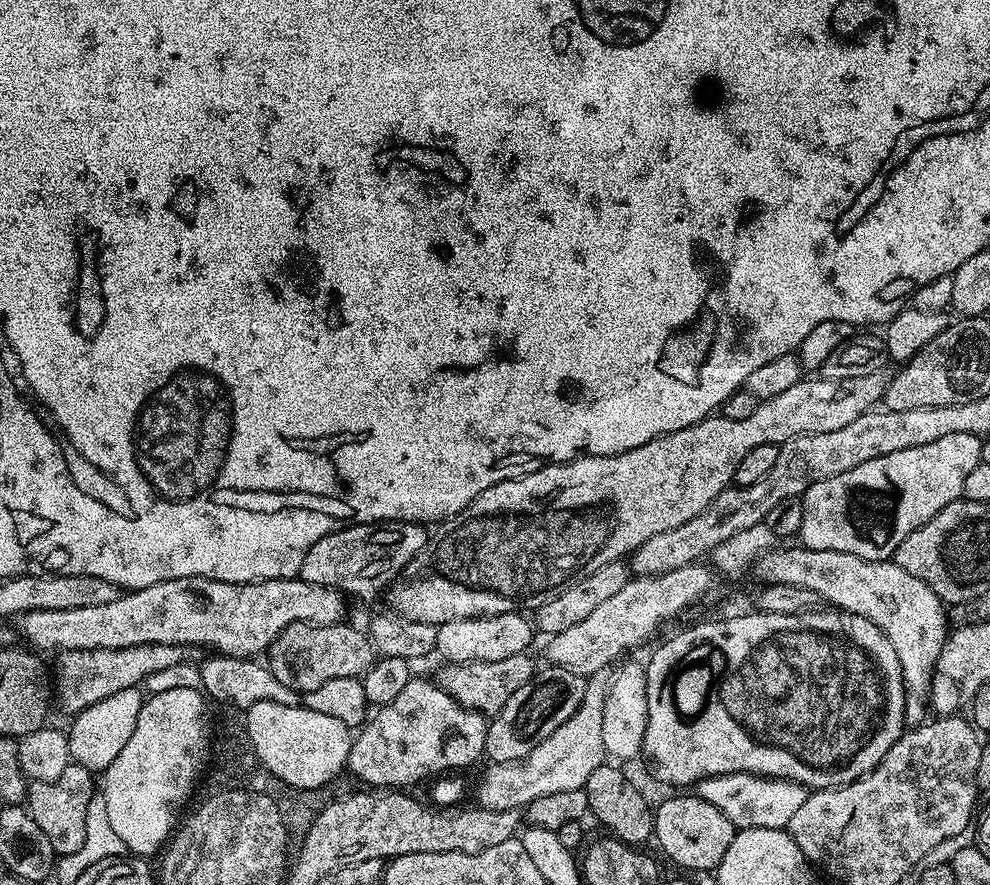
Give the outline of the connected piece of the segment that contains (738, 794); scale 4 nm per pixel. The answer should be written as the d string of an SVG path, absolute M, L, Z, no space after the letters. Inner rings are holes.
M735 772L711 776L695 785L695 795L702 797L710 806L718 806L726 818L730 818L732 827L742 828L775 828L787 829L790 818L806 802L810 795L809 789L803 784L796 784L793 780L779 780L773 776L755 776L749 772Z

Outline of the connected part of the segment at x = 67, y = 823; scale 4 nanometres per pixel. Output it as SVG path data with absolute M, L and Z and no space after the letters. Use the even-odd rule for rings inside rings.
M68 764L54 782L32 782L28 786L26 807L28 813L38 822L38 827L50 838L50 846L54 846L57 857L74 854L78 846L86 838L86 812L90 810L92 797L97 795L98 784L94 781L94 773L80 764Z

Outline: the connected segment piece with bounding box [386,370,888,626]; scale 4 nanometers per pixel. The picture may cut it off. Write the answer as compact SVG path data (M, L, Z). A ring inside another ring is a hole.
M883 371L867 372L854 378L845 380L825 380L823 378L801 378L790 390L777 394L775 398L761 400L758 410L742 422L734 422L734 418L726 418L719 414L713 414L707 420L698 422L694 426L686 426L686 430L671 432L665 436L659 436L656 440L646 442L646 446L635 448L629 452L619 452L616 456L586 456L579 455L575 460L567 464L547 464L544 468L535 468L530 474L519 476L513 480L503 480L478 494L478 498L470 506L466 506L456 516L443 521L441 530L437 536L433 535L425 544L423 550L405 566L395 584L387 589L388 604L397 616L404 616L408 620L426 622L427 624L441 625L446 622L454 622L462 618L474 618L475 616L493 616L494 614L506 614L507 612L524 612L540 608L550 598L562 594L562 590L569 584L580 580L589 572L598 570L615 560L624 560L629 554L635 552L646 538L654 538L654 534L662 534L662 530L674 530L674 526L682 526L682 522L690 522L690 518L698 518L702 510L706 510L735 481L738 462L754 450L754 446L766 446L767 444L784 444L790 438L798 438L806 434L830 434L830 430L842 430L842 426L850 426L854 418L862 418L862 414L873 411L883 401L884 391L888 385L888 376Z

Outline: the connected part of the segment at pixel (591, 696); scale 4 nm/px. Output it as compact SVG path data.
M607 671L595 672L593 676L587 677L578 710L574 710L574 714L565 724L558 726L558 730L554 730L554 734L550 734L546 742L536 746L526 758L521 760L505 764L489 763L487 765L489 768L485 770L484 777L481 778L480 785L476 788L475 803L486 810L514 808L524 810L527 809L530 802L534 802L534 798L542 798L546 794L559 794L562 790L583 788L586 778L590 778L590 774L594 774L594 770L598 770L598 766L605 763L606 760L606 753L602 746L602 710L606 702L609 683L610 676Z

